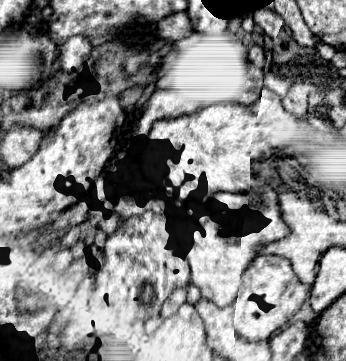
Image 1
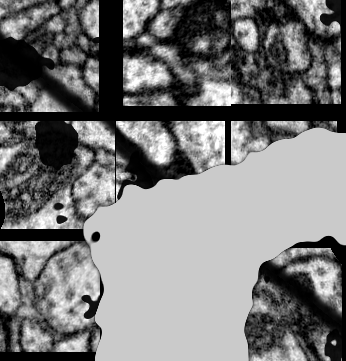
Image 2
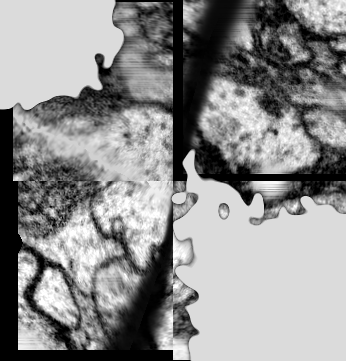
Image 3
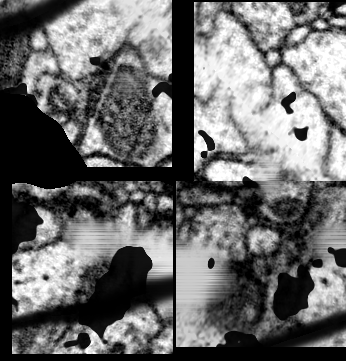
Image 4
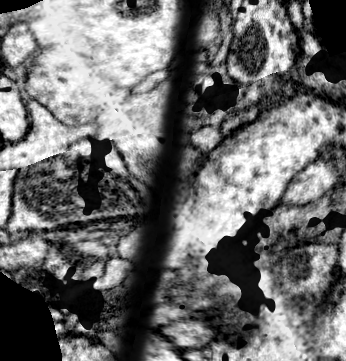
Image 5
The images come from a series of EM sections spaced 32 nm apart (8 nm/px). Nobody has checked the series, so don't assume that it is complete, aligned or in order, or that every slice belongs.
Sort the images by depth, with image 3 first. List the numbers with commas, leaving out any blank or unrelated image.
3, 2, 4, 5, 1

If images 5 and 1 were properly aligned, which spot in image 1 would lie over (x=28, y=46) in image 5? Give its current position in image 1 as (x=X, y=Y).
(x=278, y=339)

